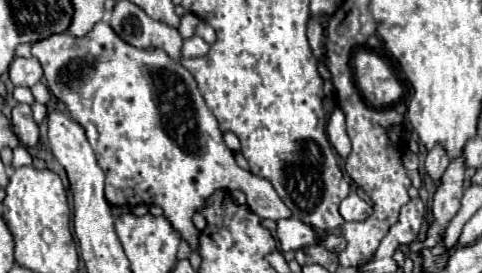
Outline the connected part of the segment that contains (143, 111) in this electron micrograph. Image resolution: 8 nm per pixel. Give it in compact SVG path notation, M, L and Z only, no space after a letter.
M99 21L87 39L55 33L31 43L31 53L43 65L49 91L67 105L69 115L85 129L97 163L105 173L105 197L111 205L159 205L165 219L193 251L199 249L199 229L193 225L193 215L203 209L205 201L217 189L243 191L249 209L259 217L273 221L291 217L291 211L267 179L237 165L233 151L223 141L217 119L203 103L203 95L199 93L193 75L179 61L167 57L165 51L135 49L123 43L107 23Z

